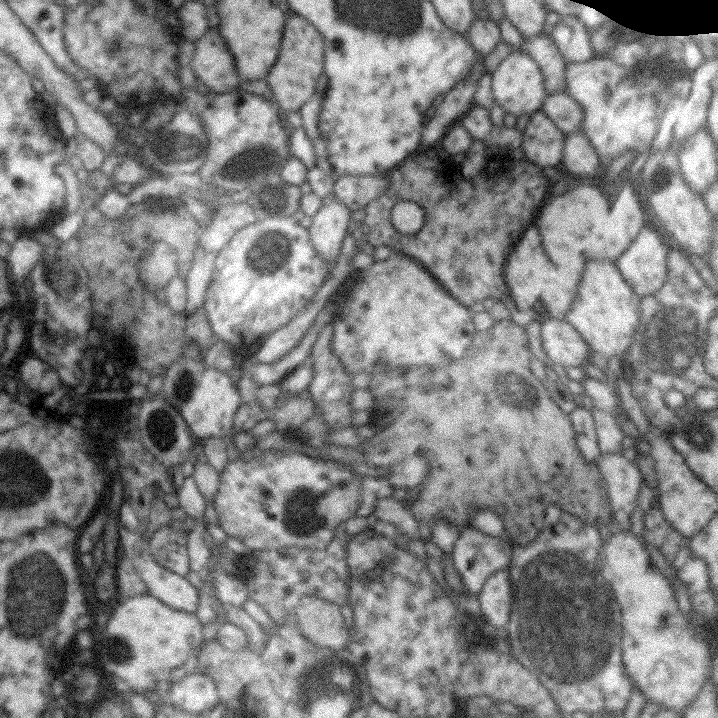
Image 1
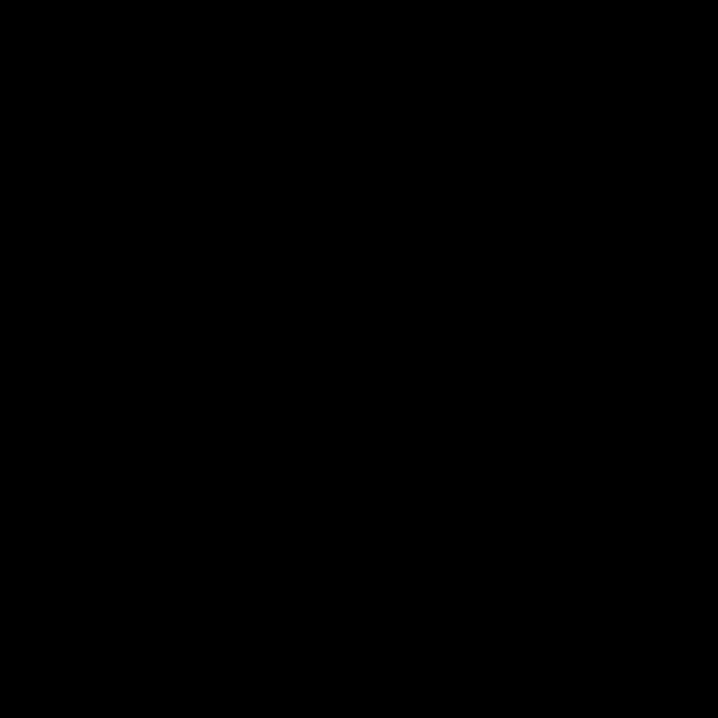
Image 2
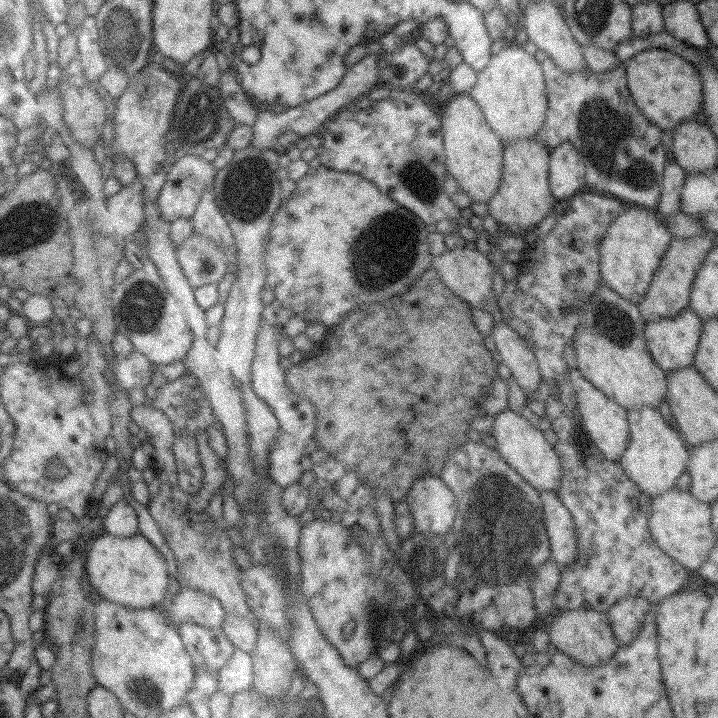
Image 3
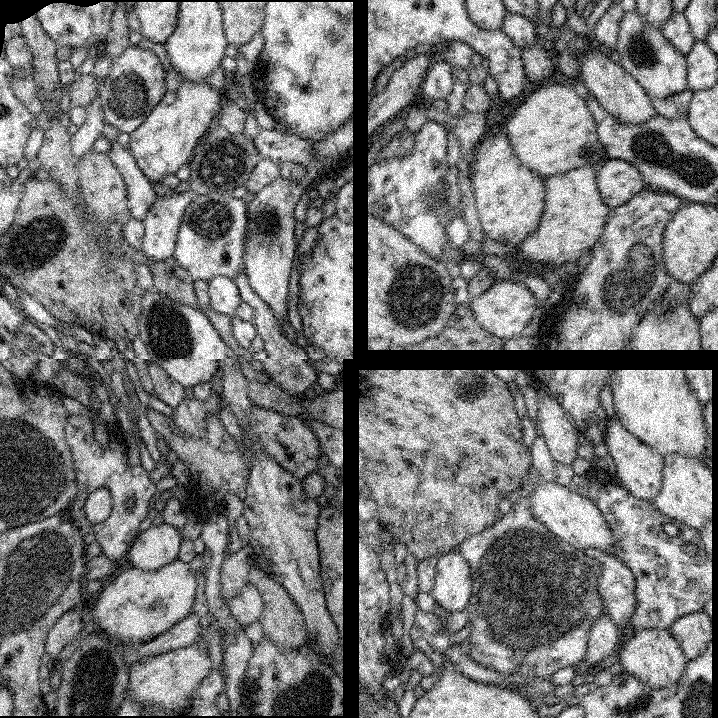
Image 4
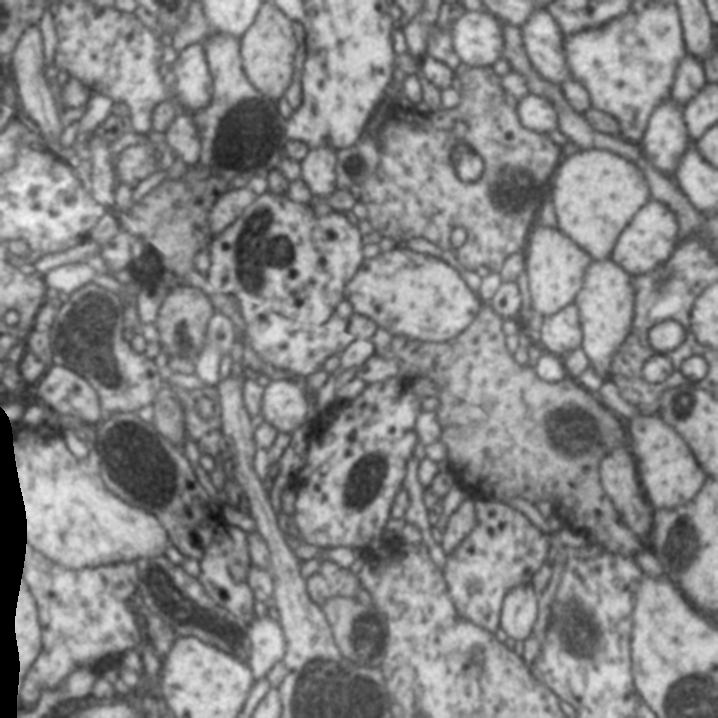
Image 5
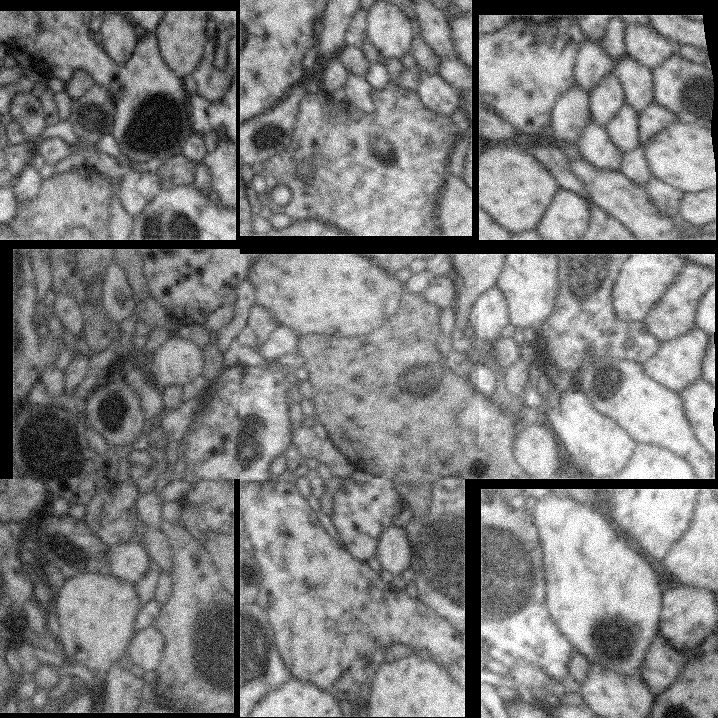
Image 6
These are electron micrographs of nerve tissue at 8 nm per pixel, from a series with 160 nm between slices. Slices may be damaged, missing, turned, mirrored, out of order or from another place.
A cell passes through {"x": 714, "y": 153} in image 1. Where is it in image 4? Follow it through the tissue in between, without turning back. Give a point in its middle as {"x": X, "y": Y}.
{"x": 642, "y": 51}

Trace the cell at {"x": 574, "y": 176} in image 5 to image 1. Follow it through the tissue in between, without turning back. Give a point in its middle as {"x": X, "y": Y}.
{"x": 578, "y": 235}

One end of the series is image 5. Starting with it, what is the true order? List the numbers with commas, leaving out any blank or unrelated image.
5, 6, 1, 4, 3

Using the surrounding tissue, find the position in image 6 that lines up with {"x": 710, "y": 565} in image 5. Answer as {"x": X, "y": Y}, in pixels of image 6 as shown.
{"x": 662, "y": 527}

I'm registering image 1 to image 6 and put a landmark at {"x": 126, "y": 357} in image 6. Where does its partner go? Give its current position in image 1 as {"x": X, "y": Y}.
{"x": 174, "y": 384}

